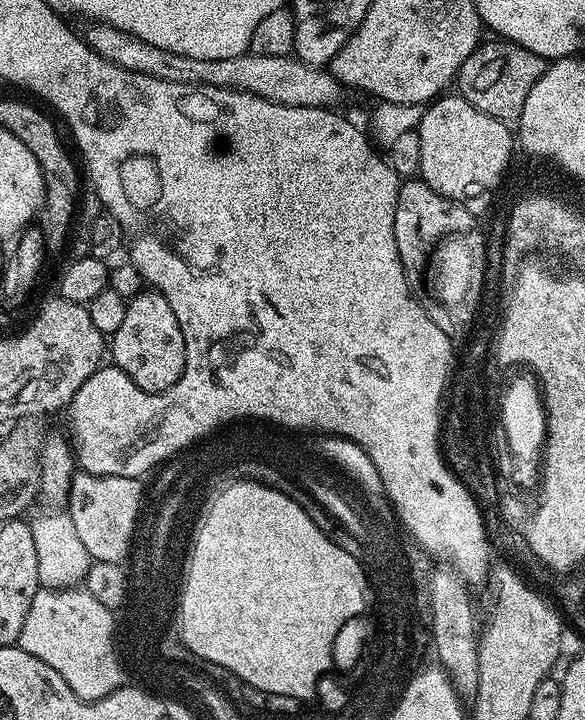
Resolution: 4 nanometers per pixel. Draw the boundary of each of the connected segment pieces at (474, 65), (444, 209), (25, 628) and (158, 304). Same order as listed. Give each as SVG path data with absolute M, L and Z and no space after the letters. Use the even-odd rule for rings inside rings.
M492 38L492 41L481 43L462 62L460 72L454 81L458 95L470 102L482 114L490 114L490 118L498 118L505 122L519 121L522 106L526 106L526 98L530 98L530 90L534 90L534 82L542 78L546 67L543 56L534 54L517 44L511 44L503 38Z
M408 178L401 183L398 202L394 210L394 242L398 242L398 254L409 277L419 277L429 267L433 249L452 233L473 231L473 213L462 204L438 194L419 178Z
M83 586L41 587L34 594L34 602L30 602L30 614L26 614L26 622L22 622L18 646L26 650L26 654L34 654L34 658L46 662L50 670L58 670L58 674L62 674L62 682L70 686L70 690L79 700L101 700L125 683L114 637L106 636L102 644L90 638L92 632L98 632L100 624L106 624L113 615L113 609L102 606L102 602L98 602L98 598L94 598L94 594L90 594ZM84 612L88 618L94 618L90 626L82 624ZM104 656L106 662L102 664L100 658Z
M141 290L128 300L122 326L110 337L110 360L143 392L165 392L182 378L186 366L186 342L170 302L160 292Z

